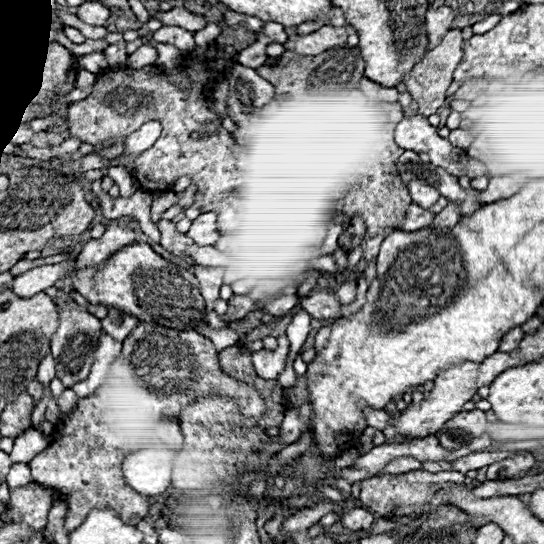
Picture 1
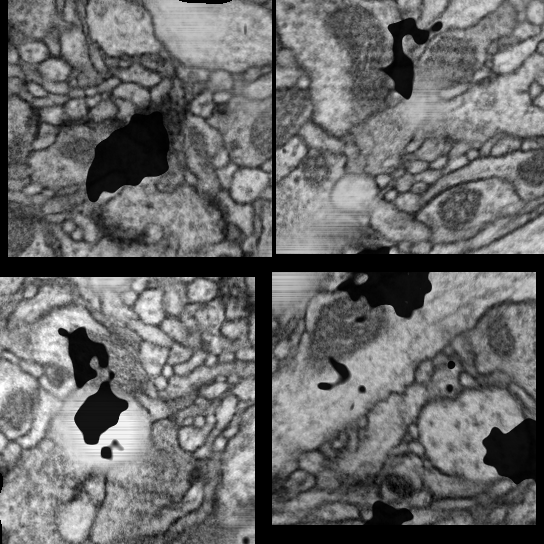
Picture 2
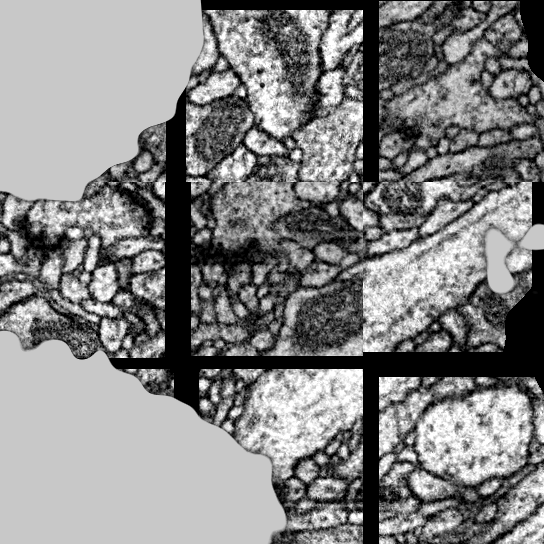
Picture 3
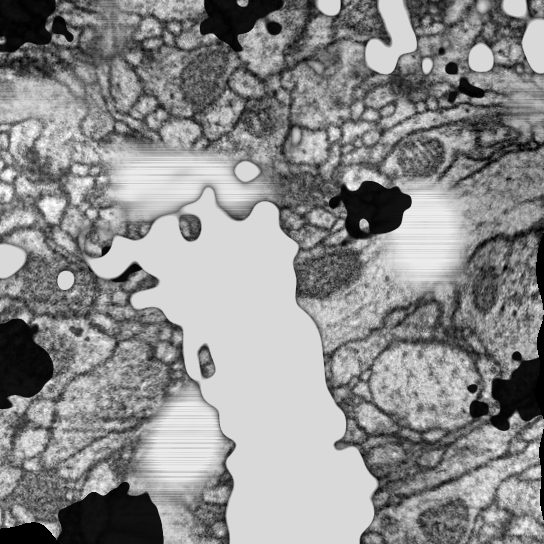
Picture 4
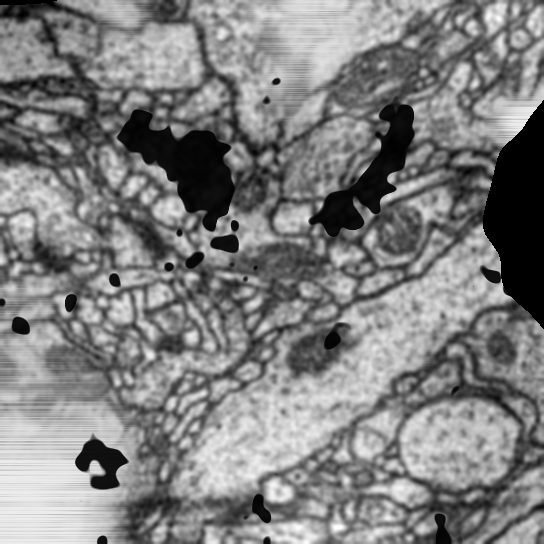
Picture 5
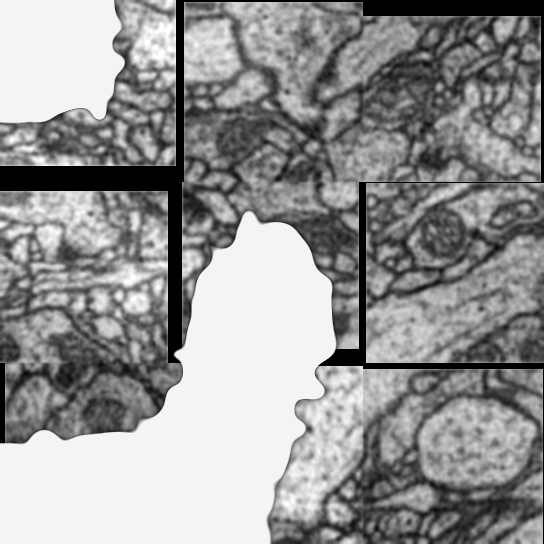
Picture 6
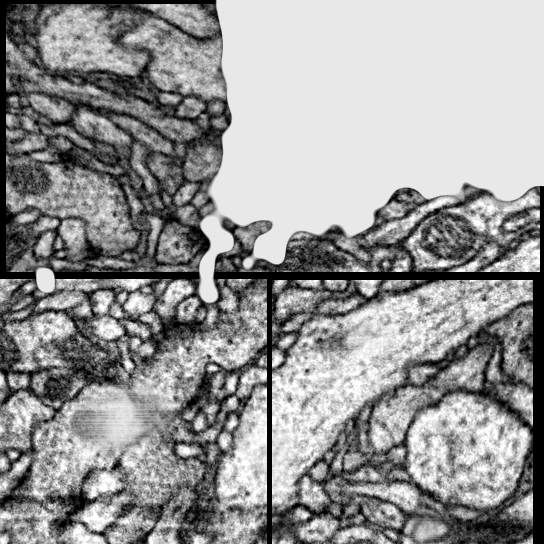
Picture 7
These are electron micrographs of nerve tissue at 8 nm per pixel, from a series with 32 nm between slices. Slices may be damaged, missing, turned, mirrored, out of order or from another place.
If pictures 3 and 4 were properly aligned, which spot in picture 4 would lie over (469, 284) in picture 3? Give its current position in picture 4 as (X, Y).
(471, 245)

